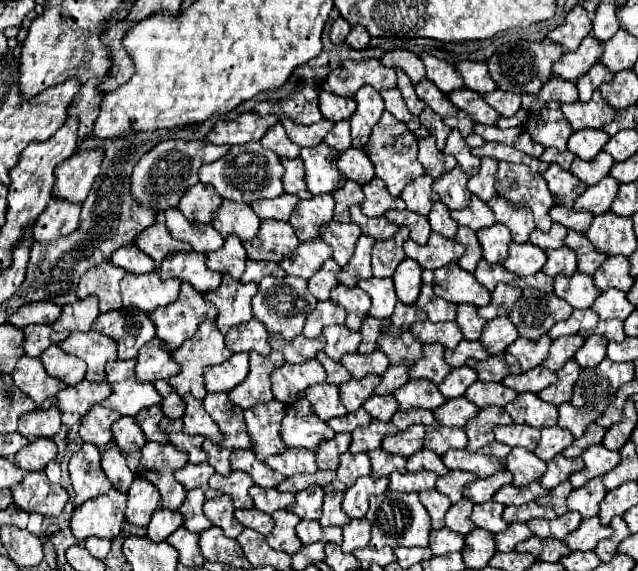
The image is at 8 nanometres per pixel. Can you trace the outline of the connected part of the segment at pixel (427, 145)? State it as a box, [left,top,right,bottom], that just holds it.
[419,134,457,180]

